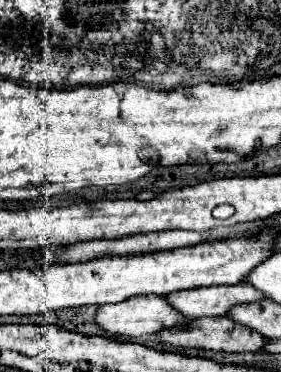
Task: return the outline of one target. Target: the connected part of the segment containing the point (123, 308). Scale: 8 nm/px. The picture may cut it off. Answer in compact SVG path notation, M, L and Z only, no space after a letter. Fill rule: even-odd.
M138 295L138 297L130 297L122 303L116 303L116 305L102 305L98 309L98 315L96 315L96 323L104 329L104 331L110 331L110 333L116 333L116 335L124 335L124 337L142 337L142 335L152 335L152 333L160 333L162 329L170 329L174 325L180 325L180 323L186 323L190 321L188 317L184 317L180 311L176 311L166 295Z

